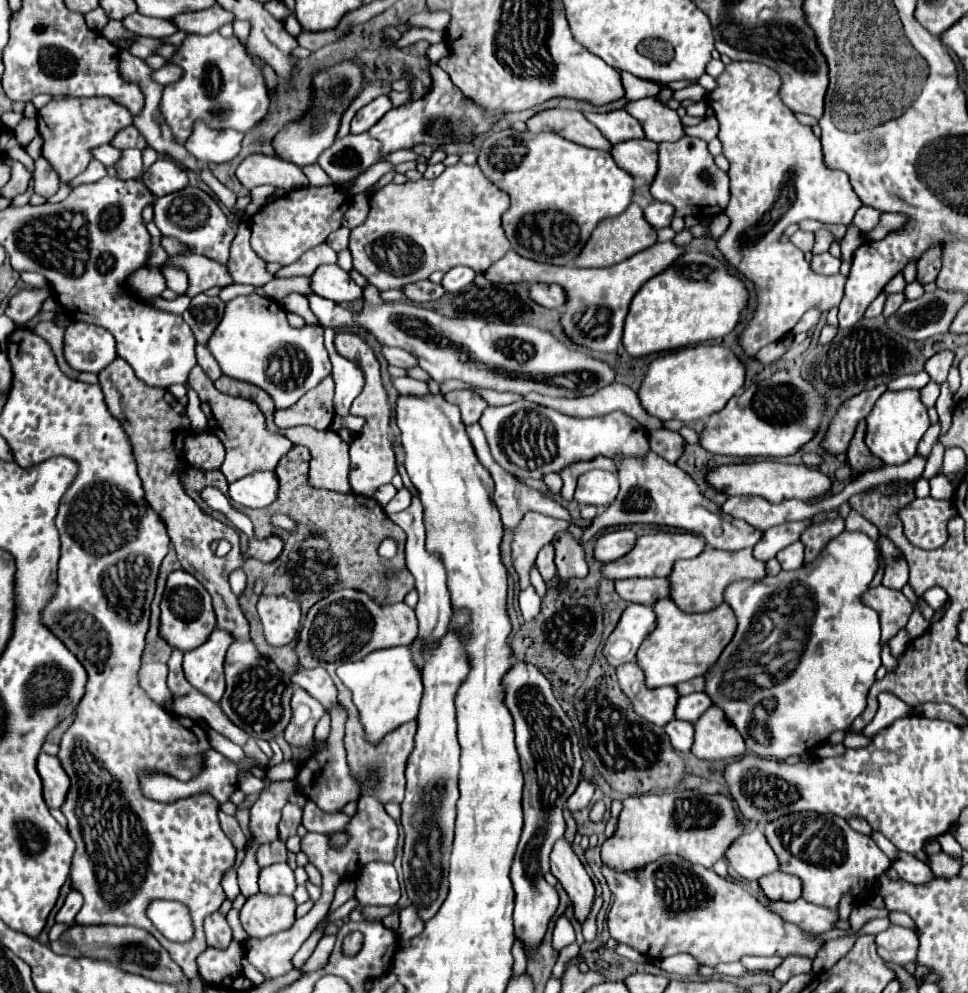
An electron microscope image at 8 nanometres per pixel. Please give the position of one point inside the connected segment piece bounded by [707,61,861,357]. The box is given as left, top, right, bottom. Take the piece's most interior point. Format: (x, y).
(778, 177)

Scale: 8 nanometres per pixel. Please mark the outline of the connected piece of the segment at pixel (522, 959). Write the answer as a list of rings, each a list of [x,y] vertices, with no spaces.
[[[515,941],[513,957],[515,957],[513,977],[519,977],[519,975],[523,975],[523,973],[525,973],[525,969],[527,969],[527,957],[525,957],[525,953],[521,953],[521,945],[519,945],[519,941]]]

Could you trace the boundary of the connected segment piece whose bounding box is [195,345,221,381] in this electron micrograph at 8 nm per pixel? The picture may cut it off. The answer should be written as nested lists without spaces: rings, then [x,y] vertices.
[[[197,345],[195,347],[195,353],[197,353],[197,363],[201,365],[201,369],[207,373],[209,379],[219,379],[221,377],[221,369],[215,361],[215,357],[211,355],[211,351],[205,347],[205,345]]]

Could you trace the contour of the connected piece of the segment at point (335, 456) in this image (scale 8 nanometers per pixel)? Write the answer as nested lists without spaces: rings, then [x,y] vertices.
[[[296,426],[281,432],[294,445],[302,445],[309,449],[312,459],[310,461],[309,483],[315,489],[327,489],[337,493],[351,493],[349,485],[349,445],[331,429],[317,431],[309,426]]]

